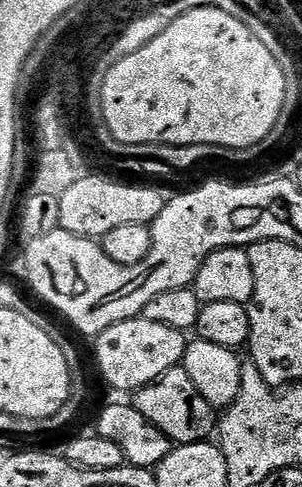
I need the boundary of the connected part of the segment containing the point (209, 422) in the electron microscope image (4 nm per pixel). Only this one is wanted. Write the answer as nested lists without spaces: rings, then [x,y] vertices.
[[[183,366],[174,367],[165,372],[157,381],[145,385],[141,390],[134,392],[133,402],[137,413],[149,417],[161,433],[171,438],[172,444],[201,443],[210,440],[217,431],[217,411],[201,397],[197,385],[193,385],[189,373],[185,373]]]

